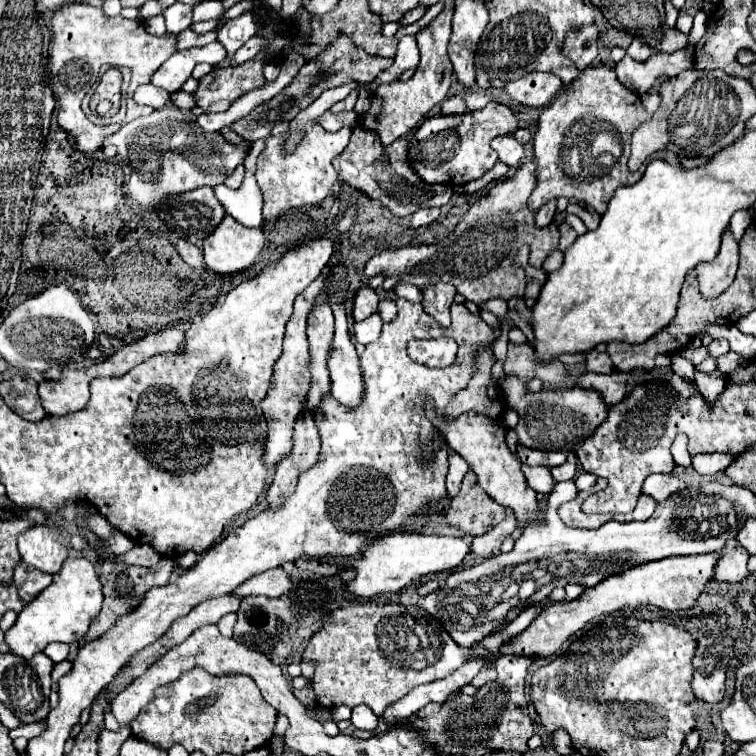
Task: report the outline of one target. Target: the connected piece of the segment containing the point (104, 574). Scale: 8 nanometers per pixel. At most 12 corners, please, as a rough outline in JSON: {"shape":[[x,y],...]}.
{"shape":[[174,560],[156,566],[104,562],[104,604],[84,642],[134,612],[154,586],[166,586]]}

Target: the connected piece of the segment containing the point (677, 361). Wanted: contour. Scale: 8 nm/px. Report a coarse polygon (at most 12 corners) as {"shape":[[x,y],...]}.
{"shape":[[674,356],[671,368],[681,377],[694,381],[695,366],[683,357]]}

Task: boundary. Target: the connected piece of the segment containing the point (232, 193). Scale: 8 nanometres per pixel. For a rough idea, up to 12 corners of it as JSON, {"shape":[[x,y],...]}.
{"shape":[[264,140],[252,144],[238,190],[216,186],[226,212],[246,228],[264,226],[262,192],[254,178]]}

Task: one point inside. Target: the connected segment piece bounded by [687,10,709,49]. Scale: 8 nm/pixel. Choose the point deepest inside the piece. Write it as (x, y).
(699, 27)

